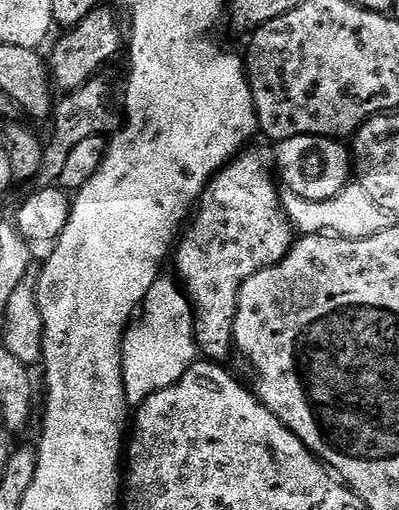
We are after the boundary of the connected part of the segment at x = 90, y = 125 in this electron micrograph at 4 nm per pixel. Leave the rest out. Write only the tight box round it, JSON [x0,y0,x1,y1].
[37,77,117,187]

